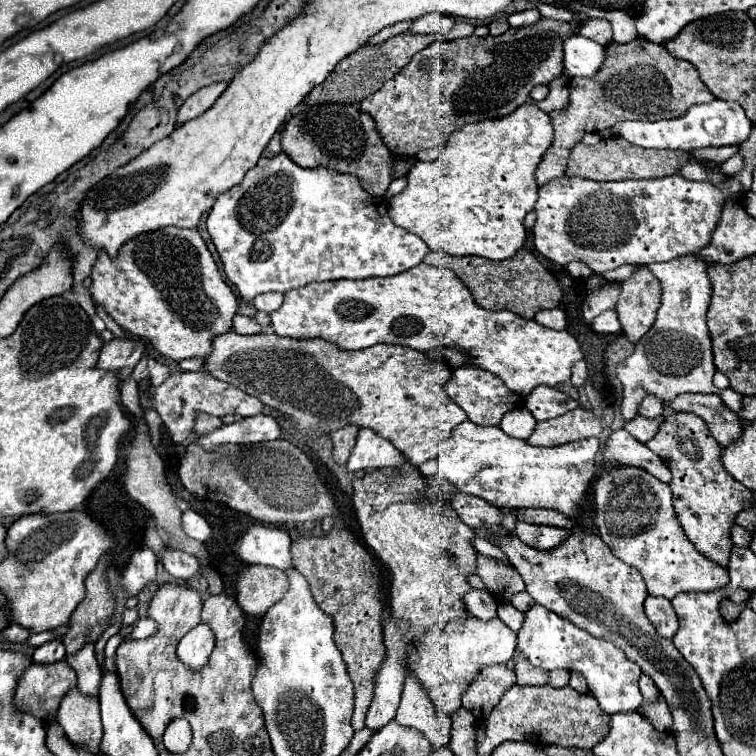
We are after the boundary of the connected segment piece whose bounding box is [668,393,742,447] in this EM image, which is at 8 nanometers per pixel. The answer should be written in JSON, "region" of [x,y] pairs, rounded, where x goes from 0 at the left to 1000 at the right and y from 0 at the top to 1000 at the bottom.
{"region":[[[902,520],[892,530],[884,530],[884,536],[892,544],[905,544],[905,546],[918,546],[931,554],[937,562],[939,573],[944,581],[958,591],[966,589],[971,581],[979,578],[981,562],[979,552],[968,544],[960,541],[960,536],[952,530],[950,522],[929,522],[929,520]]]}

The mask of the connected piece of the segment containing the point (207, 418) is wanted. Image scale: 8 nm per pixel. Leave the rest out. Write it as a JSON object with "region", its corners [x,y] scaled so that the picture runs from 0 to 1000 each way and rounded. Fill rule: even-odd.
{"region":[[[262,546],[259,560],[257,560],[257,570],[259,573],[278,573],[280,567],[288,567],[291,562],[294,562],[291,552],[283,552],[283,549],[275,549],[275,546]]]}

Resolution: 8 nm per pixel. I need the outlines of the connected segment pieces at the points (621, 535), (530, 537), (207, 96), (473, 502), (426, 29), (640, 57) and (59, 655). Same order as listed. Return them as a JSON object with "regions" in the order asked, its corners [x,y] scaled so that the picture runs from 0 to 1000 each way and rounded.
{"regions":[[[[817,615],[817,620],[807,620],[796,626],[786,639],[786,665],[788,665],[788,684],[786,692],[791,697],[794,710],[802,716],[802,721],[810,726],[810,731],[841,750],[857,776],[860,787],[892,792],[897,784],[907,782],[947,782],[955,779],[963,771],[963,755],[944,742],[934,739],[929,731],[918,726],[918,721],[905,708],[905,700],[897,694],[894,676],[889,671],[889,649],[884,639],[870,636],[865,628],[854,626],[854,620]]],[[[685,689],[680,705],[698,724],[706,724],[706,726],[714,726],[714,729],[725,729],[725,726],[738,724],[743,716],[749,716],[749,710],[754,708],[754,700],[738,700],[738,697],[704,694],[704,692]]],[[[288,107],[288,110],[280,110],[275,115],[267,115],[265,120],[254,123],[249,128],[249,134],[235,147],[235,163],[246,163],[246,160],[267,152],[272,144],[278,144],[283,139],[283,134],[294,126],[294,120],[299,118],[299,112],[302,110]]],[[[601,652],[595,657],[598,673],[606,679],[606,684],[622,694],[624,700],[646,697],[646,694],[659,694],[664,692],[664,679],[659,671],[638,663],[635,657],[616,655],[616,652]]],[[[563,17],[563,20],[545,28],[542,41],[545,44],[558,44],[558,46],[577,44],[577,46],[587,49],[598,38],[598,33],[601,33],[601,25],[590,22],[590,17]]],[[[841,49],[836,57],[828,60],[810,54],[802,62],[802,78],[791,91],[791,97],[786,102],[754,104],[751,120],[754,120],[751,139],[746,144],[725,149],[733,165],[733,187],[709,224],[712,245],[720,245],[733,234],[746,231],[754,197],[775,176],[791,176],[828,157],[844,157],[844,160],[868,155],[892,157],[905,152],[910,142],[937,136],[944,131],[944,126],[923,102],[915,83],[889,75],[878,65],[878,60],[865,60],[862,54],[854,54],[849,49]]],[[[66,848],[66,851],[58,851],[53,856],[48,856],[42,872],[45,877],[71,877],[71,874],[79,874],[87,869],[87,858],[82,853],[82,848]]]]}

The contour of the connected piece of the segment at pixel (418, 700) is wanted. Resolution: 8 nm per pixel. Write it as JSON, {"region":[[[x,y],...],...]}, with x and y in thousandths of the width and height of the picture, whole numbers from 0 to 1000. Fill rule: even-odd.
{"region":[[[542,885],[537,890],[532,927],[521,954],[534,962],[553,964],[571,983],[574,991],[595,983],[595,962],[585,962],[569,922],[558,914],[558,906],[550,901]]]}

